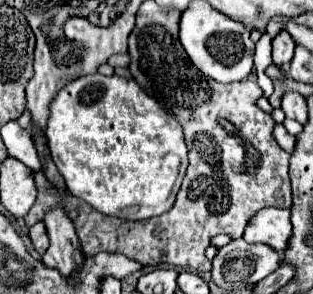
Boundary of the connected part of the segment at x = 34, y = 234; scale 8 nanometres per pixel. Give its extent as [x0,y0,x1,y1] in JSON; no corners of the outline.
[30,223,50,253]

